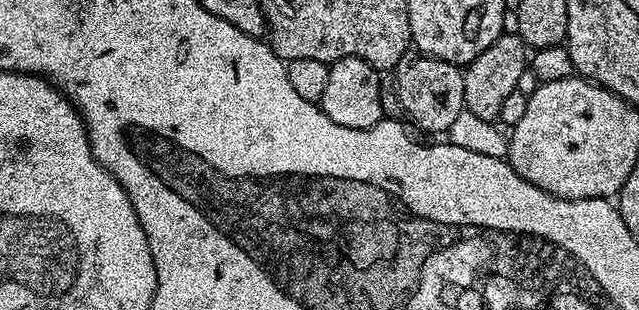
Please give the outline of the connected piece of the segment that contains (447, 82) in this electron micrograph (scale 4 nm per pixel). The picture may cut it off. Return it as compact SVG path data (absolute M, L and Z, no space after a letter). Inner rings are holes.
M410 50L403 54L403 58L399 58L397 67L392 69L392 73L397 83L402 113L413 119L414 126L422 128L425 132L448 133L459 112L465 110L464 71L451 62L443 62L434 56L426 56L423 52Z

